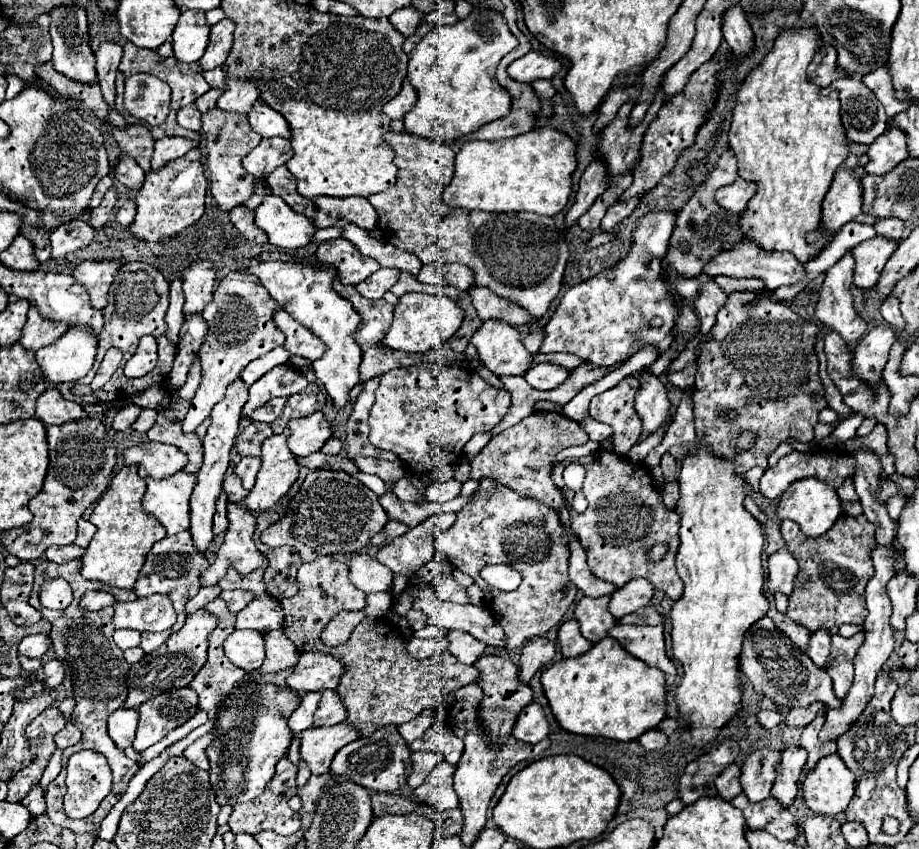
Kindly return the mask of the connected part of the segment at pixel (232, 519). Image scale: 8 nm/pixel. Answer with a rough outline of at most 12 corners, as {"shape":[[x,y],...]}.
{"shape":[[228,502],[230,526],[214,564],[200,576],[218,584],[228,566],[248,574],[268,562],[252,542],[254,514]]}

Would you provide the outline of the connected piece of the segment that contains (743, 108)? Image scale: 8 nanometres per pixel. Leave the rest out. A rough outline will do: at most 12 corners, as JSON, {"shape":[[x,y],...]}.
{"shape":[[814,28],[782,32],[728,132],[758,186],[738,222],[802,264],[828,244],[848,156],[838,92],[806,80]]}

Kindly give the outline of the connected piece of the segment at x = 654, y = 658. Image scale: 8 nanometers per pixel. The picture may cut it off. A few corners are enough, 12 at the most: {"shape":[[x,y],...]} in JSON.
{"shape":[[624,626],[608,630],[632,656],[676,680],[666,656],[662,626]]}

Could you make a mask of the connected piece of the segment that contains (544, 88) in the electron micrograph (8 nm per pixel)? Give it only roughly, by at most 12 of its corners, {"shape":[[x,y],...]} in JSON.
{"shape":[[536,80],[532,88],[540,98],[554,98],[556,90],[550,80]]}

